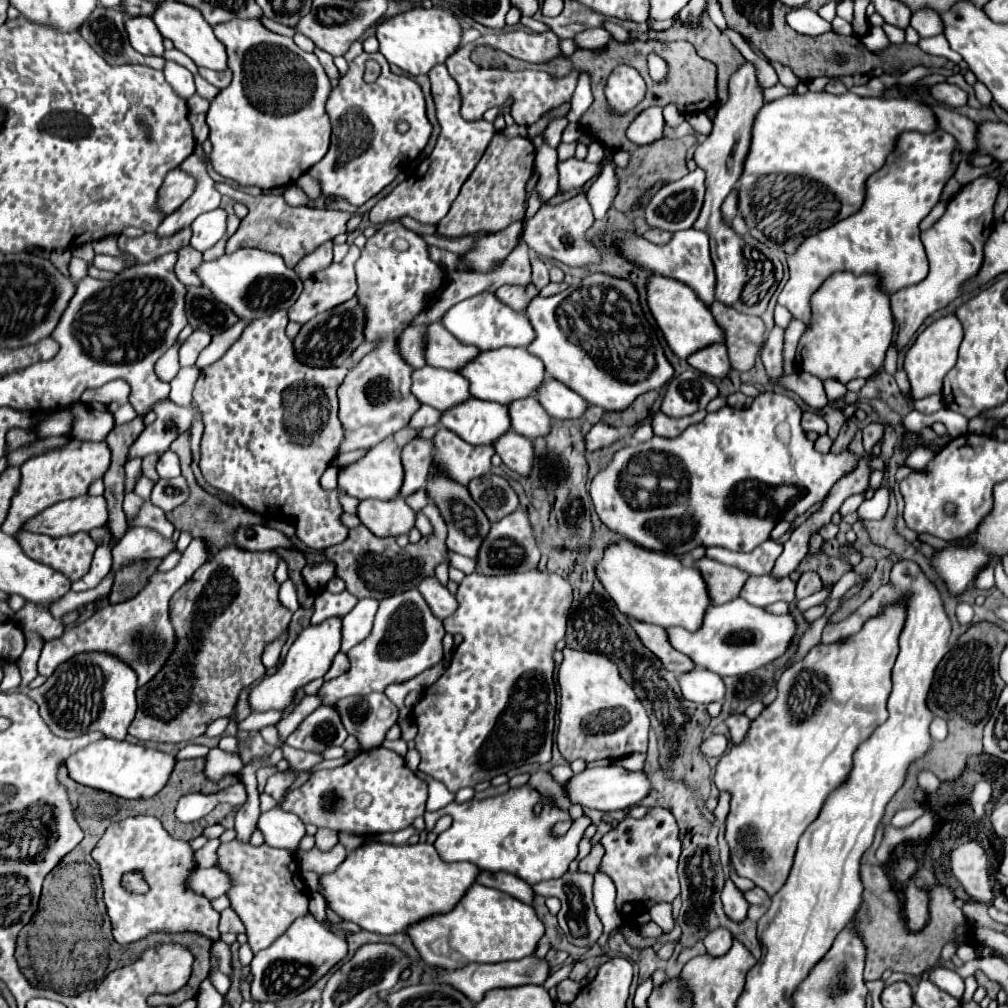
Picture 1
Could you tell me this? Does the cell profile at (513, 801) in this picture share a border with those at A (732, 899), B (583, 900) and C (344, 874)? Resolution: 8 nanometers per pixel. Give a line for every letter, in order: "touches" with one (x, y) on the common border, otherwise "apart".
A: apart
B: touches (551, 879)
C: touches (455, 861)

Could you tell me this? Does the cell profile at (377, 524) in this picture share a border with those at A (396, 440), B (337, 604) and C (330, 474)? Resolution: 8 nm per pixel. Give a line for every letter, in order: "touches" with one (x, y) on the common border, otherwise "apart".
A: touches (379, 499)
B: apart
C: apart

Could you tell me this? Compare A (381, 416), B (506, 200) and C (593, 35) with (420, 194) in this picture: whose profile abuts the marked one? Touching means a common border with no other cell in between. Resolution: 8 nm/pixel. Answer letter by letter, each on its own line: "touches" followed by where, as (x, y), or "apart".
A: touches (388, 221)
B: touches (467, 177)
C: apart

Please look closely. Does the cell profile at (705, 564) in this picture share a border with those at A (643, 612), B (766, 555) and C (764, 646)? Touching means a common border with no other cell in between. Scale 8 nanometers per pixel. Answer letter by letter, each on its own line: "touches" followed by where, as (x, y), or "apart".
A: touches (704, 581)
B: touches (728, 564)
C: touches (726, 602)

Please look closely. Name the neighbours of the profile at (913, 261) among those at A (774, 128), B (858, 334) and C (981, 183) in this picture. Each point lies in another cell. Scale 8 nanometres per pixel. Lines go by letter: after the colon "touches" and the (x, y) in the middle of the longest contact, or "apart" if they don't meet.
A: touches (866, 187)
B: touches (852, 273)
C: touches (927, 267)

